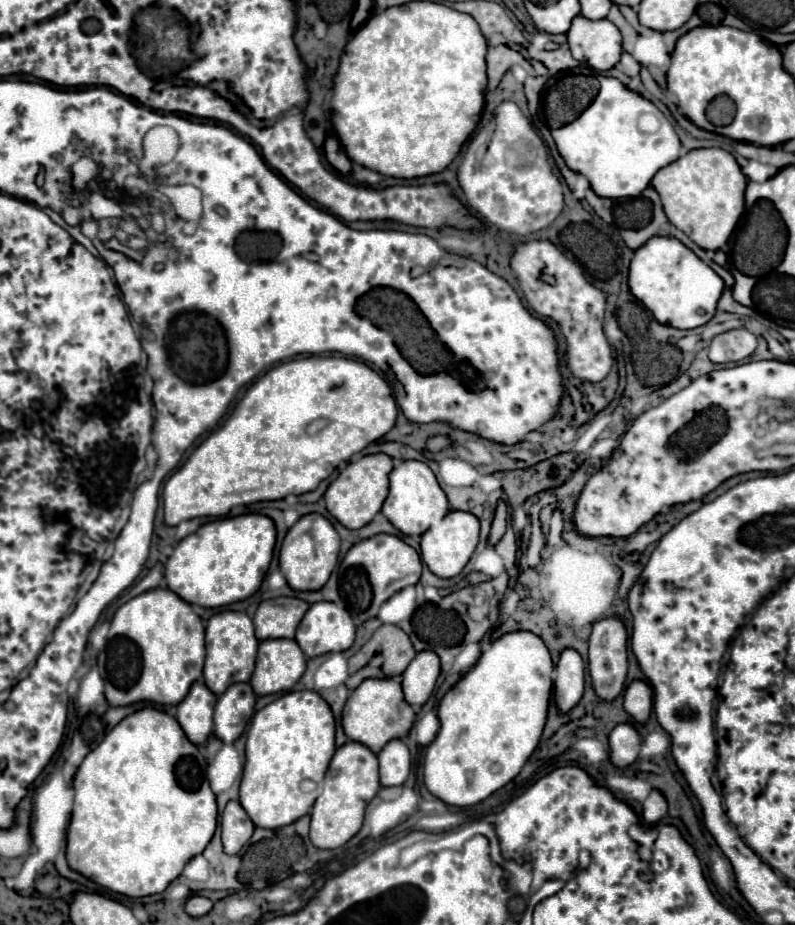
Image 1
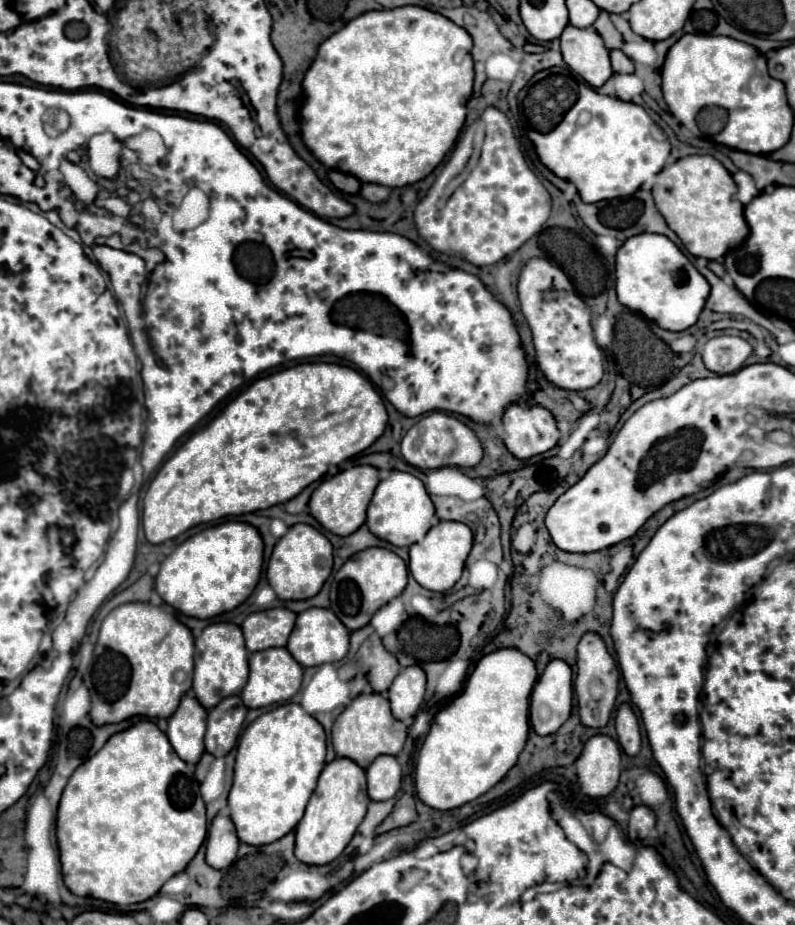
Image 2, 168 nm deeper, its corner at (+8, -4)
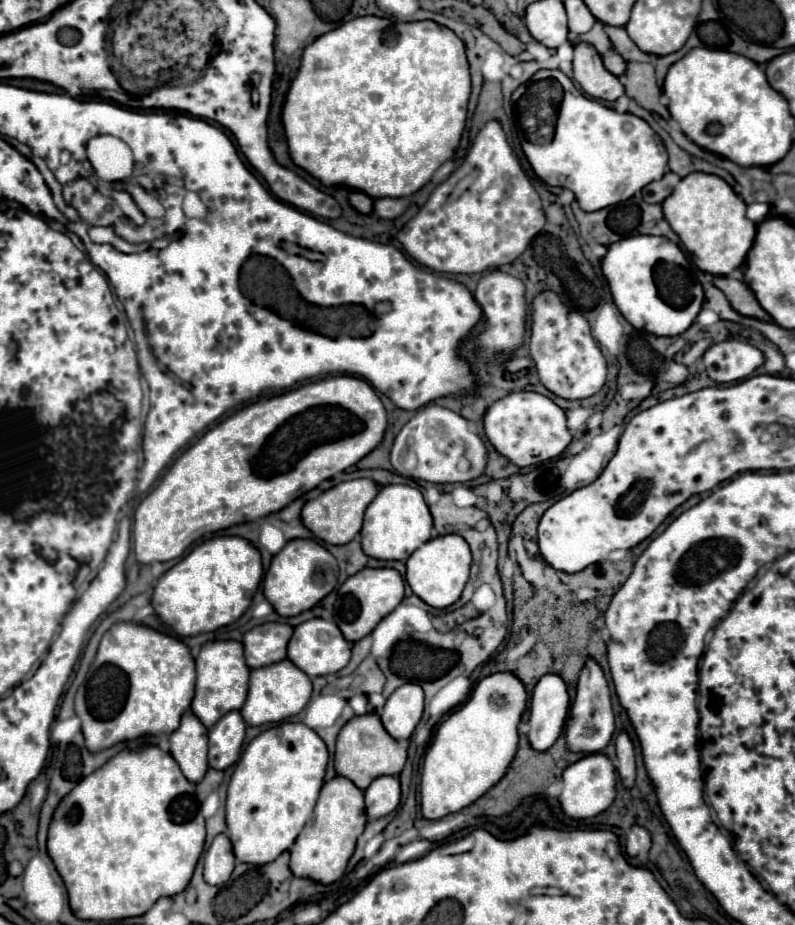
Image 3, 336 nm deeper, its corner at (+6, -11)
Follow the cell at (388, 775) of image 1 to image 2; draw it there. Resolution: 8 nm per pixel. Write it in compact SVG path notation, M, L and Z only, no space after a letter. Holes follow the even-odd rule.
M377 757L367 769L367 789L373 801L395 797L401 787L401 765L395 757Z

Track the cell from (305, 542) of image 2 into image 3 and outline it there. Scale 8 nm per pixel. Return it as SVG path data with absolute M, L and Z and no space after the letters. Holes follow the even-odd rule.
M291 540L277 556L273 556L263 580L263 594L279 616L297 616L313 608L335 588L337 574L339 568L335 556L327 552L321 544L317 544L315 540Z

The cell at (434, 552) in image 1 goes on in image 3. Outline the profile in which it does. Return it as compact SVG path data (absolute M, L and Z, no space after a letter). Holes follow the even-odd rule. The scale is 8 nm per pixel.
M459 534L437 536L425 542L409 556L405 580L411 586L413 594L417 594L425 604L437 610L445 610L459 600L465 582L469 578L469 566L471 566L471 550L469 544Z

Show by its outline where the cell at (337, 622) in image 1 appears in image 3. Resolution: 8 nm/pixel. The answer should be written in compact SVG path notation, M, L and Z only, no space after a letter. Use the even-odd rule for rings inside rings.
M311 618L295 628L295 634L287 646L287 658L297 668L301 668L309 678L329 676L329 674L335 674L347 666L347 662L351 658L351 646L343 638L343 634L339 632L335 622L329 622L323 618Z

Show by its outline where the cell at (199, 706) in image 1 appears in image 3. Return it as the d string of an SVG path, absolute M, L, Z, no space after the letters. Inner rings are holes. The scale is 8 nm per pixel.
M187 712L181 718L181 726L169 736L171 756L181 766L187 780L197 784L203 780L207 764L207 728L199 722L197 716Z

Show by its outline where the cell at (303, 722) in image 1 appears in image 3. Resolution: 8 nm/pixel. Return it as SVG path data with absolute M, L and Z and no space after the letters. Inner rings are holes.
M305 724L265 730L245 748L227 788L227 836L239 862L263 866L293 846L317 802L327 760L325 742Z

